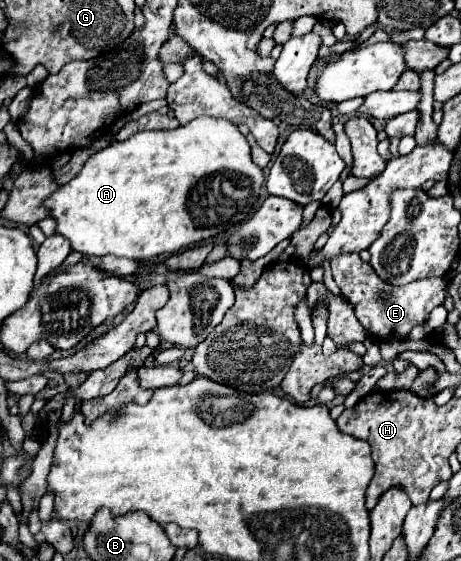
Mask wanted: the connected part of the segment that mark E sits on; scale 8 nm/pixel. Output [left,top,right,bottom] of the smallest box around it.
[331,252,445,340]

